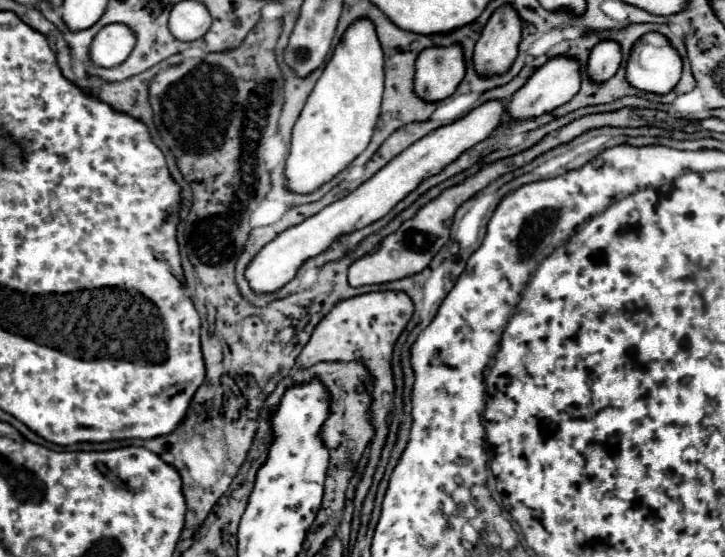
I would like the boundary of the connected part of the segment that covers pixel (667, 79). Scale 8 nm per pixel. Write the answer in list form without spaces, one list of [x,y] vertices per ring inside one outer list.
[[[650,31],[634,43],[626,65],[626,79],[630,81],[630,85],[634,85],[640,91],[664,95],[676,87],[676,83],[680,81],[680,75],[682,75],[682,57],[662,33]]]

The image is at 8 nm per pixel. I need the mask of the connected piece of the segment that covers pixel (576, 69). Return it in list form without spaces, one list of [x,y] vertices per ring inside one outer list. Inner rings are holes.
[[[558,55],[548,59],[542,67],[534,71],[534,75],[526,81],[522,89],[518,89],[510,99],[508,99],[508,115],[514,119],[530,119],[544,115],[564,103],[568,103],[578,91],[580,91],[582,75],[580,75],[580,61],[568,55]]]

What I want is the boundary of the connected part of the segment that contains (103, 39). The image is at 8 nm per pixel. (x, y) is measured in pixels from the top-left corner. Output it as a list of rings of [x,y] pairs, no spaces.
[[[110,23],[98,31],[90,47],[92,63],[98,67],[114,67],[122,63],[134,49],[136,35],[124,23]]]

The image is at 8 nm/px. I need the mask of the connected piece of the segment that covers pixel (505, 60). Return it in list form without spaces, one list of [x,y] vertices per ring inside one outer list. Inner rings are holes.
[[[514,5],[498,7],[488,19],[476,47],[474,67],[478,75],[494,75],[510,69],[522,37],[522,19]]]

